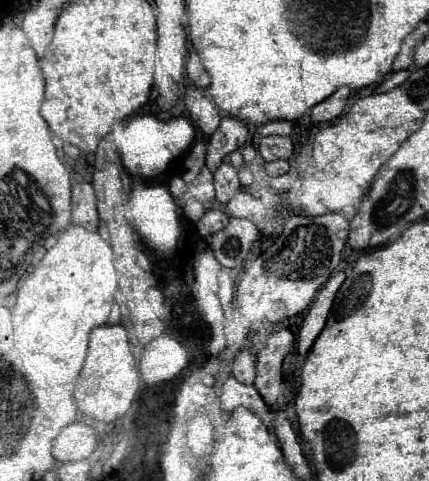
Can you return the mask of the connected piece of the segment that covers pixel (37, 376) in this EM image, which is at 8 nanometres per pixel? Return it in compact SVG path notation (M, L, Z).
M67 226L59 236L53 248L49 248L43 256L43 260L37 264L37 268L23 280L17 302L13 308L13 326L15 334L21 336L21 362L19 370L29 378L29 382L39 386L55 386L73 382L81 370L83 358L85 358L85 346L89 342L91 330L105 324L111 306L113 296L119 288L119 274L115 270L115 258L113 250L107 240L103 240L95 230L87 230L85 226Z

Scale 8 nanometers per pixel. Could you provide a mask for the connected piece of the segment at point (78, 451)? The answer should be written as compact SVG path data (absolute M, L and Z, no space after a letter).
M73 422L55 438L51 454L57 464L85 460L95 450L95 430L89 424Z

